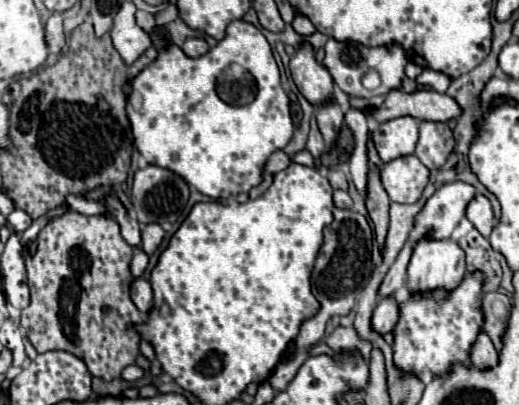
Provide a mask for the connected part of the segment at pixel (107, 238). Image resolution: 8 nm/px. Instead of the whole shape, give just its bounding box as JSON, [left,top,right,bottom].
[22,210,144,380]

